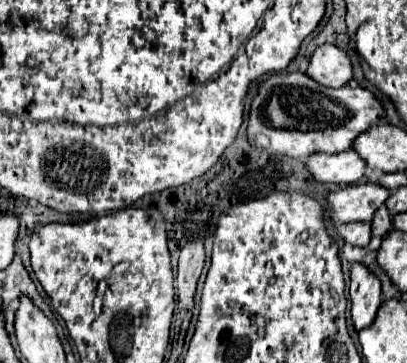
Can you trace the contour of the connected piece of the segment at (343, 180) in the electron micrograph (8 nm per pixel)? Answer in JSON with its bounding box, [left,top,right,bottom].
[306,149,366,185]

